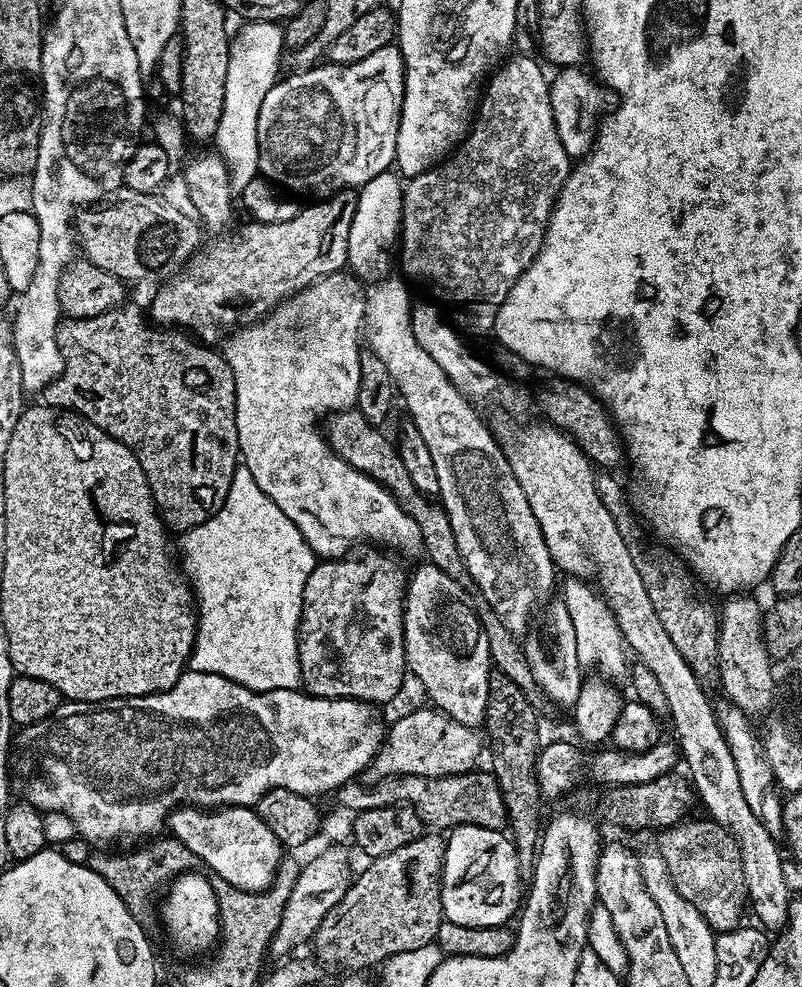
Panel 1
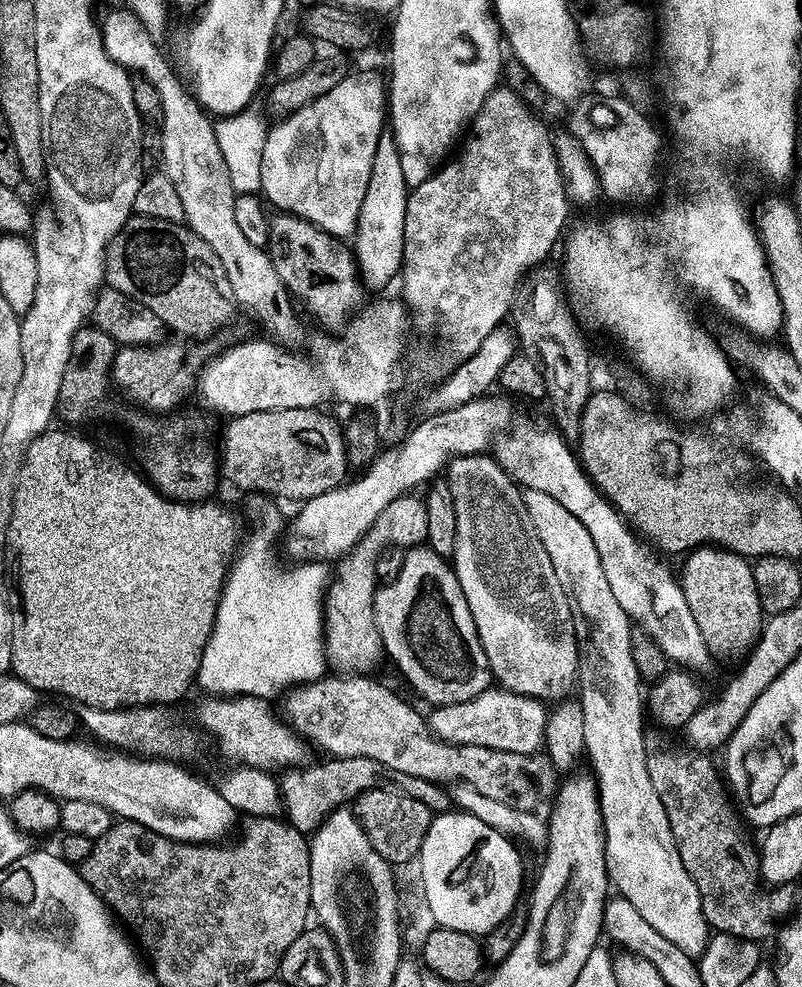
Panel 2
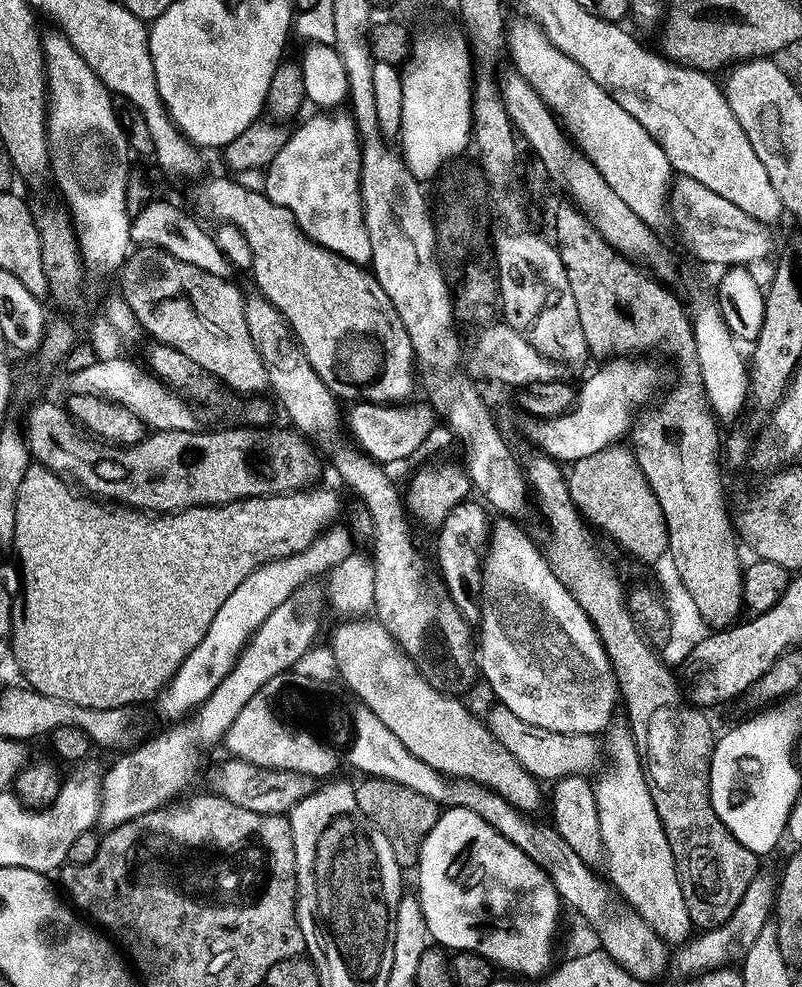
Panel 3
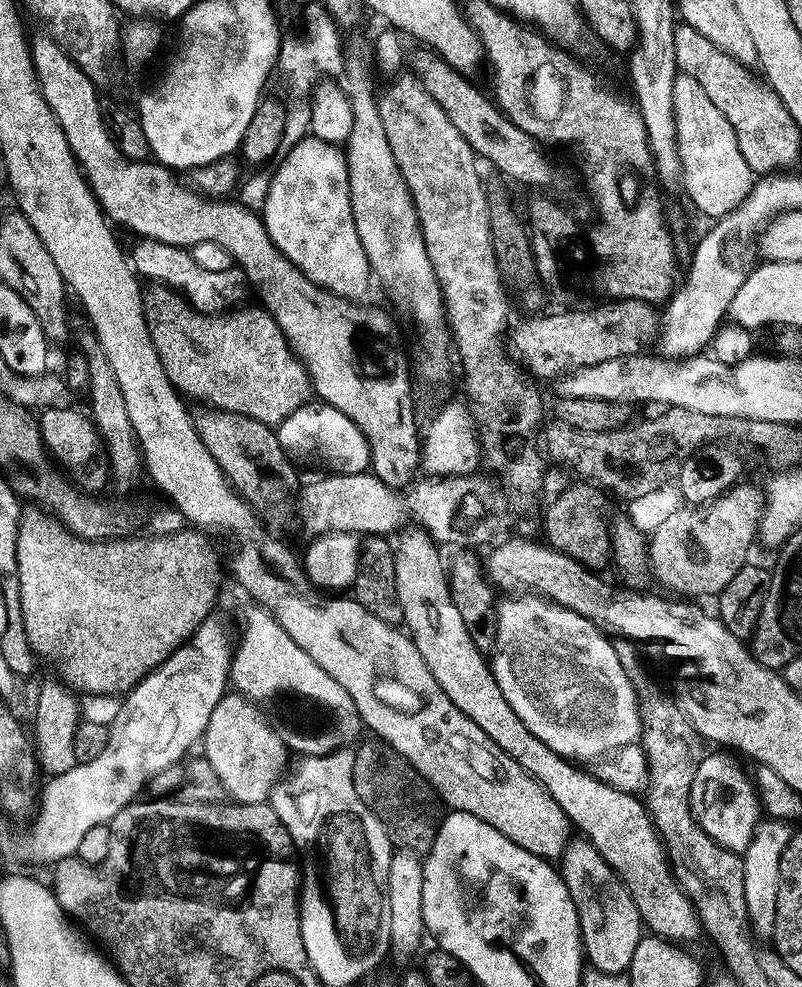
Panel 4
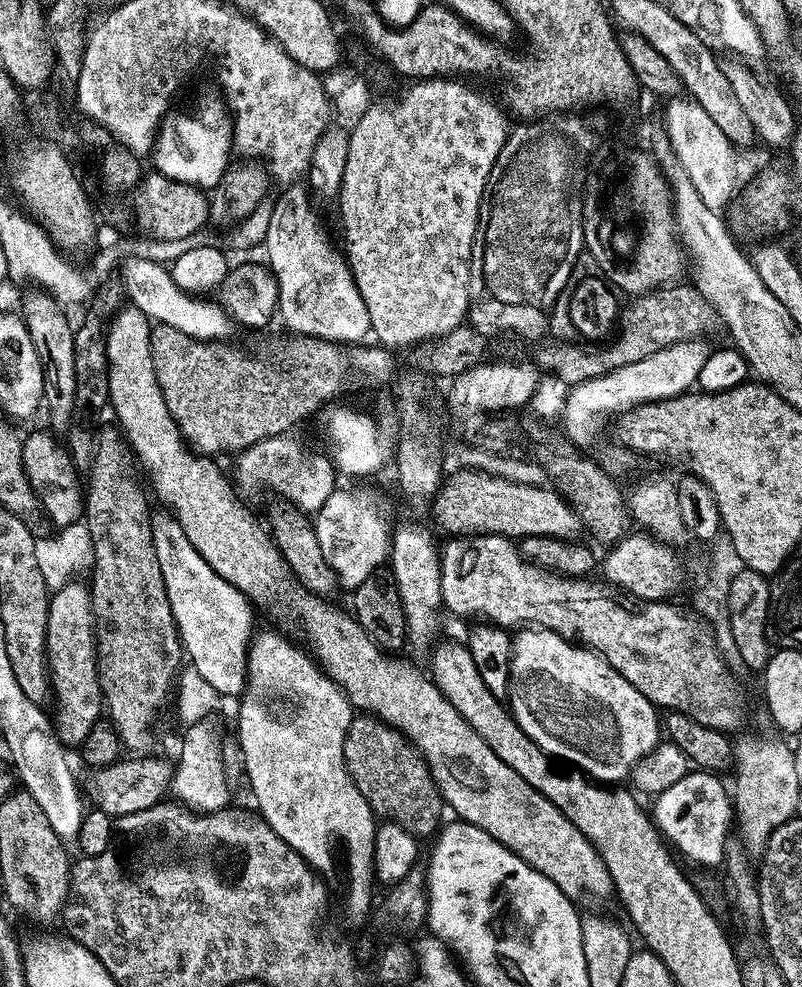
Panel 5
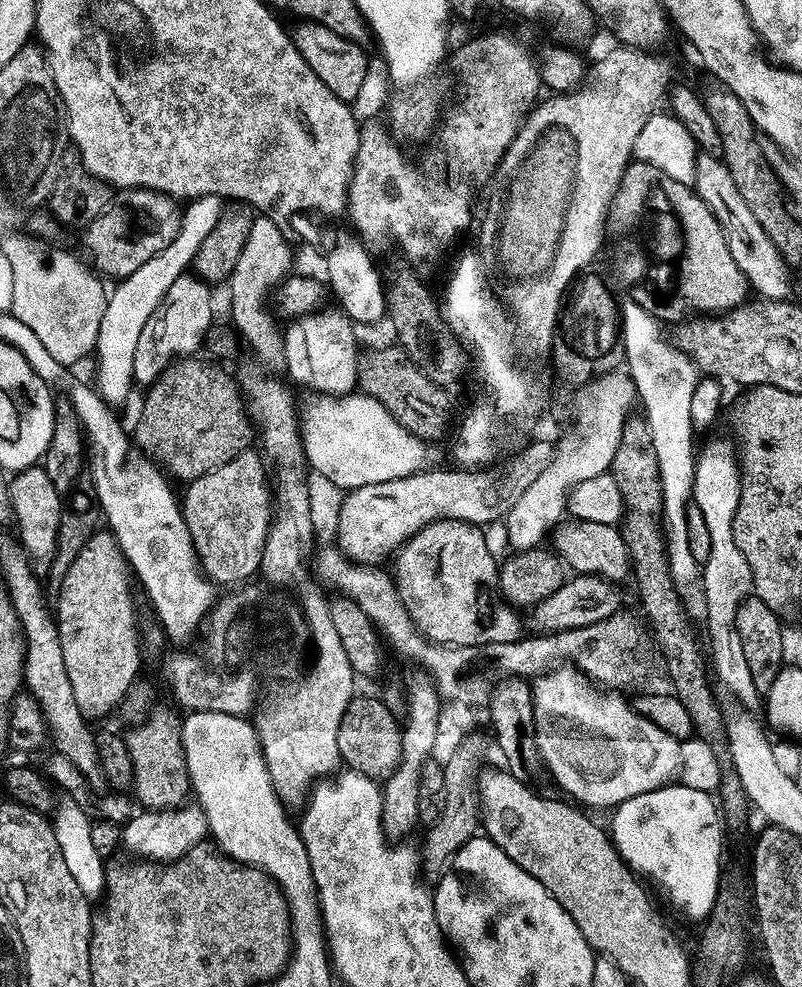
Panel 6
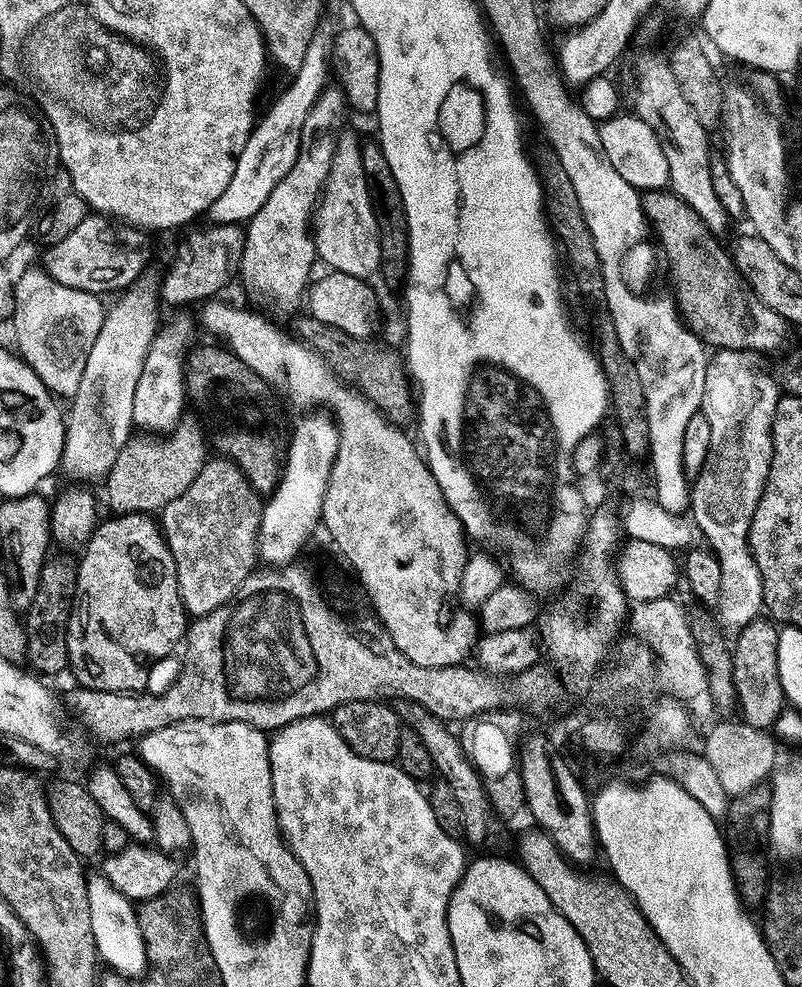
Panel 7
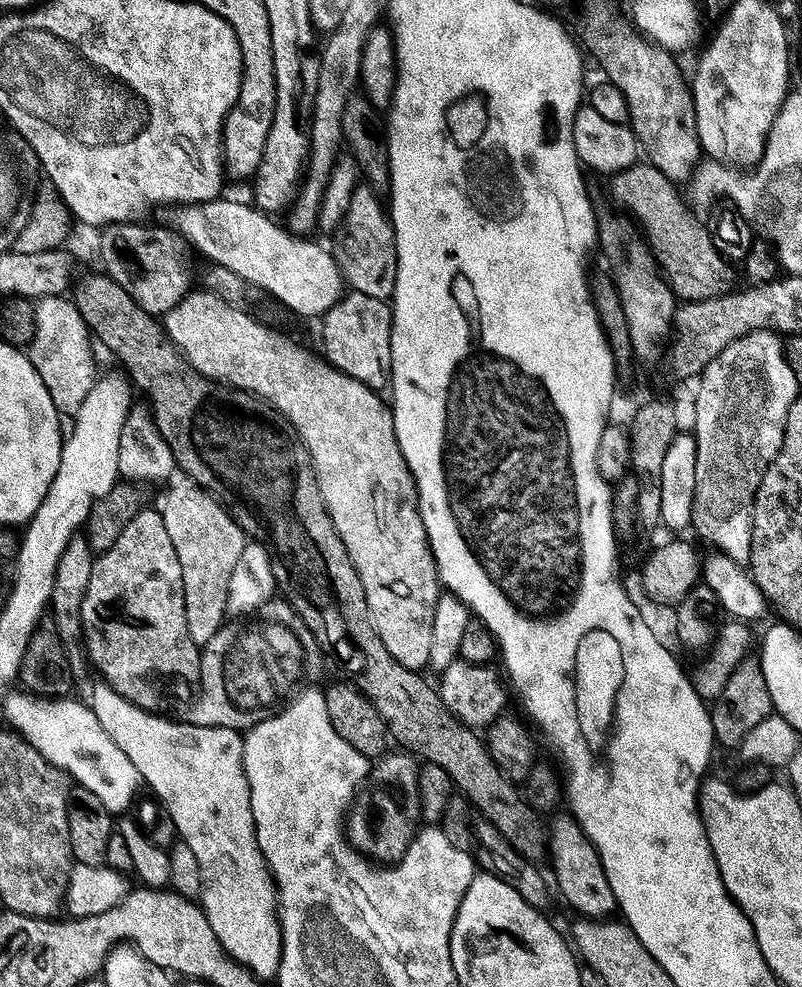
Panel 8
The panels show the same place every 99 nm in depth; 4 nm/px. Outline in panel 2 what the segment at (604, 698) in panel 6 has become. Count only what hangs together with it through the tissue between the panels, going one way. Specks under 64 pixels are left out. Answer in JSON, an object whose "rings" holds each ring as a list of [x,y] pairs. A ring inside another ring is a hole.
{"rings":[[[484,452],[470,453],[468,455],[453,455],[446,465],[447,472],[448,484],[446,484],[446,490],[452,495],[454,514],[457,515],[456,541],[453,544],[450,563],[455,570],[455,576],[458,578],[459,585],[462,587],[462,594],[466,594],[466,602],[470,608],[470,614],[474,614],[474,626],[478,626],[478,638],[486,650],[491,675],[495,679],[497,676],[501,680],[497,681],[505,689],[518,695],[537,698],[547,698],[546,696],[549,696],[552,700],[564,697],[569,692],[571,686],[573,689],[578,678],[578,669],[582,664],[578,636],[576,640],[577,621],[574,617],[571,601],[562,588],[562,583],[558,582],[553,563],[549,555],[546,554],[546,549],[541,539],[535,533],[534,524],[530,520],[530,514],[527,513],[526,506],[523,504],[521,485],[496,461],[492,454],[485,454]]]}

